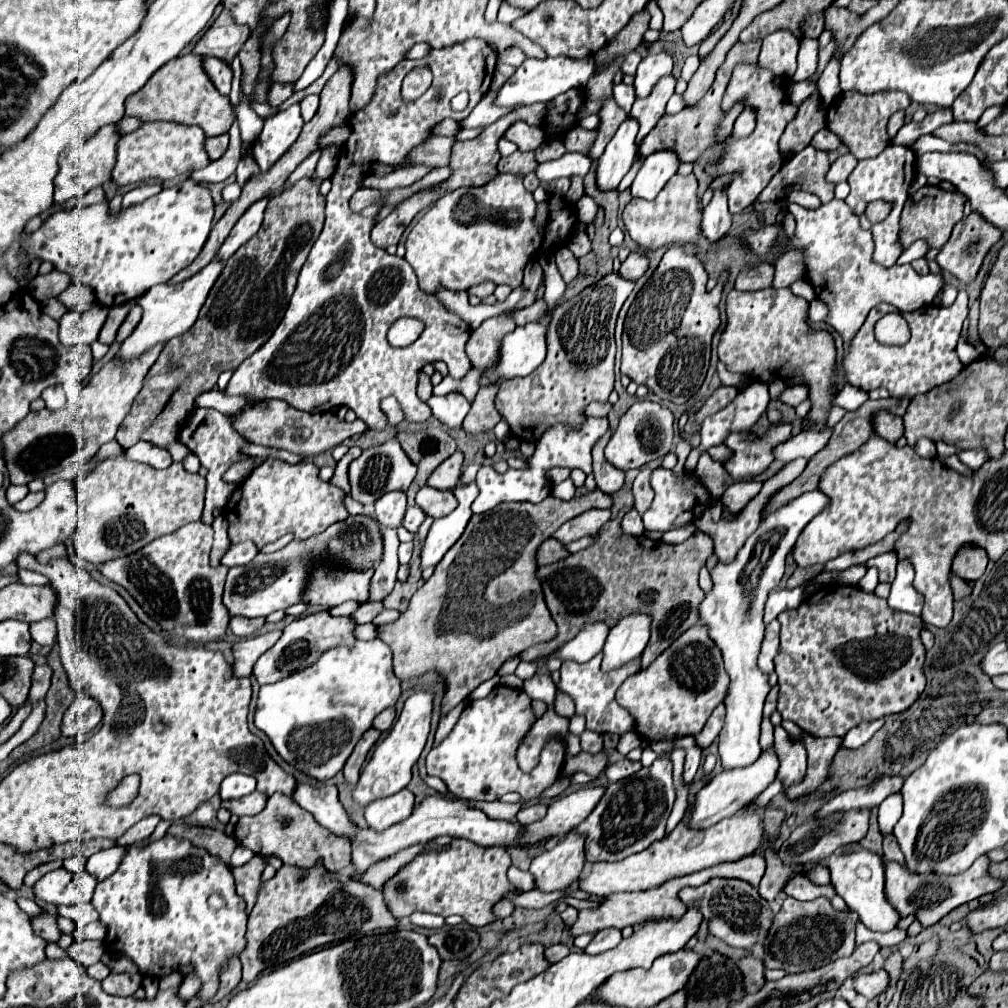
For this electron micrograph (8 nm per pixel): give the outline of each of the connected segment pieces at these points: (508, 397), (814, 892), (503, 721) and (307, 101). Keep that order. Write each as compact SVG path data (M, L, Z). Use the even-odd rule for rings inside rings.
M608 274L598 284L588 286L578 296L574 296L568 302L560 302L552 312L552 324L548 328L548 356L536 372L524 376L524 378L510 378L500 384L498 396L496 396L496 408L502 414L502 418L510 424L512 436L516 436L520 442L538 442L550 426L556 424L568 424L572 428L580 428L586 420L584 408L590 402L608 402L610 392L614 390L614 354L616 354L616 342L614 342L614 324L618 318L618 312L626 298L630 296L634 288L634 282L620 278L618 274Z
M804 874L794 876L792 880L788 880L788 884L784 886L784 892L788 896L796 898L796 900L812 900L812 898L818 898L818 896L826 896L836 910L848 910L846 904L844 904L844 900L840 896L836 896L836 890L834 890L832 884L816 886Z
M498 684L486 698L474 700L462 710L446 740L430 750L426 770L428 774L442 778L448 784L448 790L458 798L492 802L506 792L517 792L524 801L535 799L556 782L564 764L564 742L546 744L536 770L530 774L520 772L516 764L516 748L534 720L536 716L526 692Z
M318 94L304 96L302 102L300 102L300 108L302 108L302 118L308 122L316 114L316 110L318 110Z

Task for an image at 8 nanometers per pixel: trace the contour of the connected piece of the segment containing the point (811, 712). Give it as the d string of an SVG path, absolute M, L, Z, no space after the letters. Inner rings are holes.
M830 584L810 594L800 608L782 612L778 622L782 624L780 654L774 660L780 686L778 712L784 720L792 720L812 736L846 736L850 728L862 722L906 710L926 686L926 650L920 640L922 618L892 610L874 592L868 594L858 586Z

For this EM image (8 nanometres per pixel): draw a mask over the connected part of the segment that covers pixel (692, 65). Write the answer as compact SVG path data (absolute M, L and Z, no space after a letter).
M697 55L690 56L689 58L687 58L687 60L685 61L685 63L683 65L680 77L684 81L689 82L690 79L692 78L693 74L695 73L695 71L699 67L699 64L700 64L700 60Z

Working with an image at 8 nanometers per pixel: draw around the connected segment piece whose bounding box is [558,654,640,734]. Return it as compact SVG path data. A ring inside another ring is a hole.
M596 654L586 664L578 664L574 660L564 660L562 666L560 666L560 684L558 684L558 688L574 700L576 712L586 718L586 728L588 730L596 730L600 734L602 732L622 734L626 730L634 730L634 720L628 714L628 710L614 708L614 694L620 688L620 684L626 680L626 676L636 672L636 668L640 668L640 660L634 660L628 668L620 668L616 672L602 672L600 662L602 662L602 654Z

